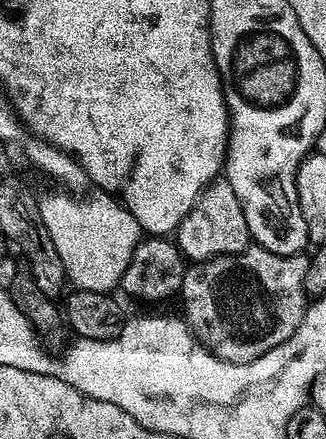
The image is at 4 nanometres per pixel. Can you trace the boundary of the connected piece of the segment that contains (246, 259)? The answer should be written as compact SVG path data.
M249 244L237 254L193 262L184 271L182 317L192 329L197 342L201 342L214 356L227 362L252 362L270 352L270 348L282 344L282 340L294 336L298 324L302 324L304 311L310 305L309 295L304 289L308 260L307 253L275 254L261 246Z

